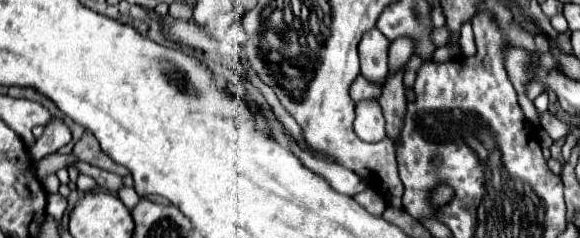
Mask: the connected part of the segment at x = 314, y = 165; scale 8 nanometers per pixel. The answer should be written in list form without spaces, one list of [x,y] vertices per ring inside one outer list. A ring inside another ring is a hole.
[[[281,125],[281,129],[290,141],[291,152],[300,159],[310,171],[314,171],[314,173],[318,173],[320,177],[324,177],[338,193],[344,193],[344,195],[350,195],[350,197],[352,197],[352,195],[356,195],[356,193],[368,189],[368,185],[366,185],[360,177],[356,177],[350,169],[336,167],[336,165],[332,167],[332,165],[328,165],[326,161],[318,161],[318,159],[314,159],[312,155],[304,153],[283,125]]]

